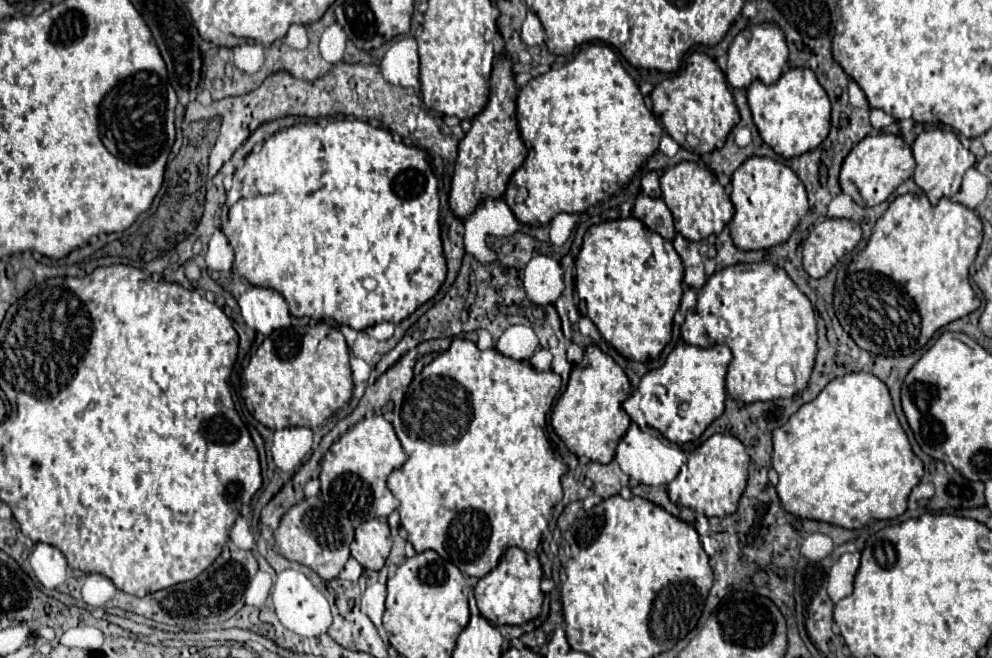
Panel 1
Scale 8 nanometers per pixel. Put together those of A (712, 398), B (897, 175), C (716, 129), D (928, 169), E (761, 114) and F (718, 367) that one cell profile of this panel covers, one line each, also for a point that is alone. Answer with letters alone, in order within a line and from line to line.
A F
B
C
D
E

